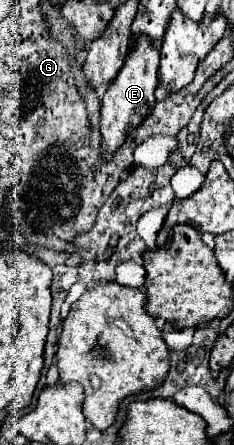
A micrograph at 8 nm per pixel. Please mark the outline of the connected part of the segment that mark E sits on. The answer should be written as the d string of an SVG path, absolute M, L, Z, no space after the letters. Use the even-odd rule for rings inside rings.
M139 44L135 52L129 54L123 68L119 70L115 82L107 88L105 96L101 98L101 144L99 156L103 162L111 160L125 138L145 120L145 116L155 106L155 88L159 84L157 78L159 68L159 50L147 48L147 44Z

